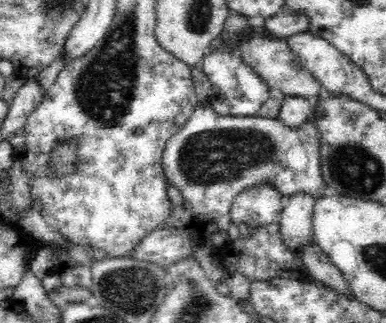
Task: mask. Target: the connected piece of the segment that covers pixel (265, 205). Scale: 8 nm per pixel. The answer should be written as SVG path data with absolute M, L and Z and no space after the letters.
M270 183L255 184L235 196L229 212L229 222L235 225L240 222L249 226L267 225L270 221L279 220L284 203L285 200L282 198L282 193L278 191L278 187L274 187Z

